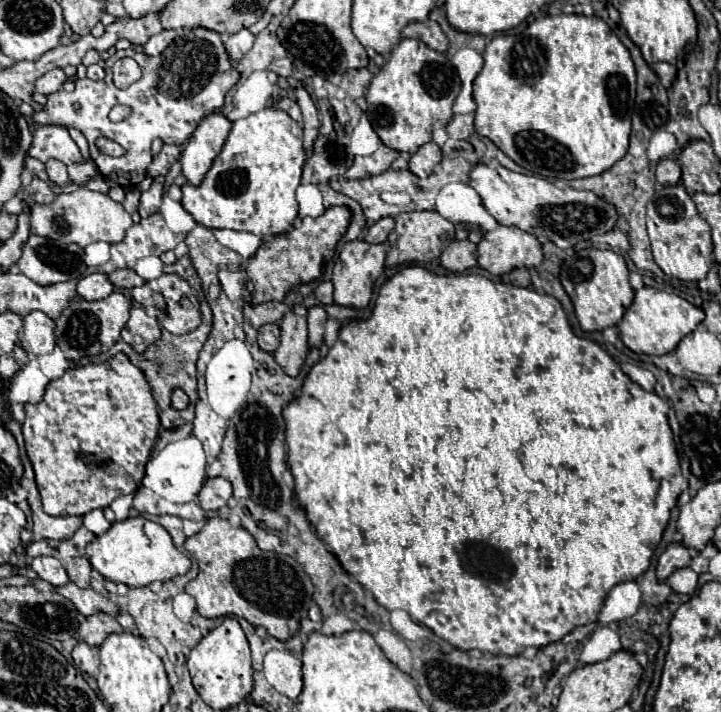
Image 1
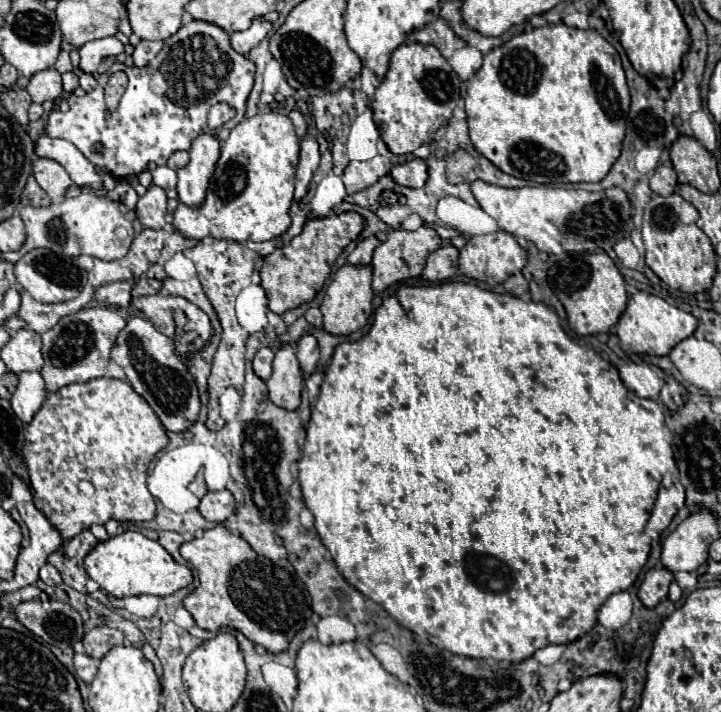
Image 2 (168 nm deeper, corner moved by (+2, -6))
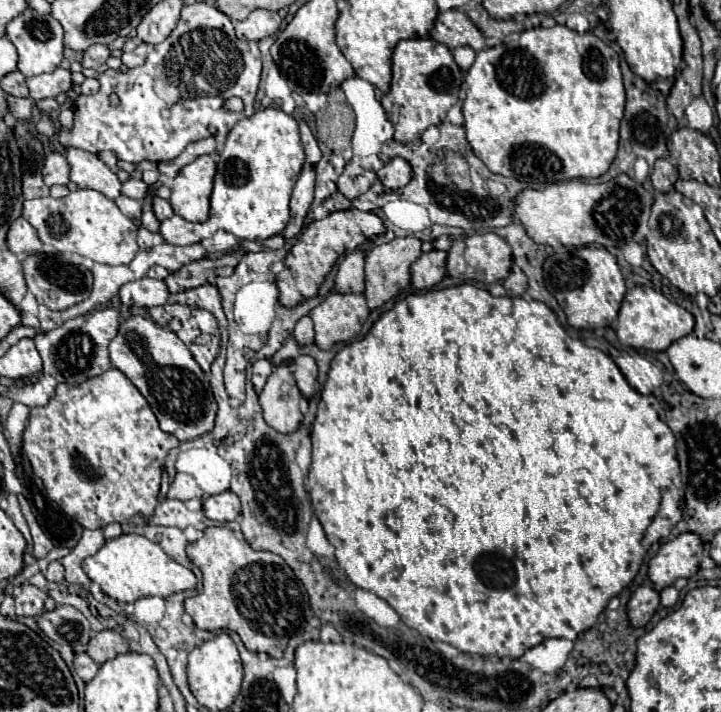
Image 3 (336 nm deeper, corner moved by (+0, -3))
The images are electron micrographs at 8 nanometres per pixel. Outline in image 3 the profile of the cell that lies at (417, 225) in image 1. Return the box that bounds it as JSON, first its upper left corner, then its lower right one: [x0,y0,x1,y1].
[364,237,422,309]

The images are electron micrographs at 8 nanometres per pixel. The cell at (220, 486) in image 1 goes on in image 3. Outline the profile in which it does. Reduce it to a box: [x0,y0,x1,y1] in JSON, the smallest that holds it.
[204,491,240,523]

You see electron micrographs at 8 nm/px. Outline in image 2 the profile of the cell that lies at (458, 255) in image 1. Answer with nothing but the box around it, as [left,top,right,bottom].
[422,244,460,282]

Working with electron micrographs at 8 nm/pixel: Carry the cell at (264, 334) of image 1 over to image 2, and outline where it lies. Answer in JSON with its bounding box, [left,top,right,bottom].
[254,346,274,380]

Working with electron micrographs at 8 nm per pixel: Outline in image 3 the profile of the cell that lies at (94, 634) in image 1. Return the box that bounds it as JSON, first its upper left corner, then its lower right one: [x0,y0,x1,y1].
[86,631,128,665]

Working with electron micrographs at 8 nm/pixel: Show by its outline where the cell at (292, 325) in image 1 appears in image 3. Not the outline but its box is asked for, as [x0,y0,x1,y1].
[260,365,302,433]

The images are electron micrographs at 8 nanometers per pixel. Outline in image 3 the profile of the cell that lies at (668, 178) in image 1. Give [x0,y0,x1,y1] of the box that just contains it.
[652,159,678,193]

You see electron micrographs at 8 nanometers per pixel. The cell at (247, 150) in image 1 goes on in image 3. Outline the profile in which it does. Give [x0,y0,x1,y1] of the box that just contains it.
[160,107,304,245]

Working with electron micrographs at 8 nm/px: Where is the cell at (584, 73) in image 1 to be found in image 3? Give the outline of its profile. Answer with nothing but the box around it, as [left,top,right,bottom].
[462,25,626,183]

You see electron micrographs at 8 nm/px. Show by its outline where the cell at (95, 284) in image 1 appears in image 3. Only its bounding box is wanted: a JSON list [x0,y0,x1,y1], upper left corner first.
[120,279,170,307]

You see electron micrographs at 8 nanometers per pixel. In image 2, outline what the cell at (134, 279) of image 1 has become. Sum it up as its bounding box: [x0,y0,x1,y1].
[132,278,162,296]

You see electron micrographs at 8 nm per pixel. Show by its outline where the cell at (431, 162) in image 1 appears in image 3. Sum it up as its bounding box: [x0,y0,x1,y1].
[376,159,410,189]

